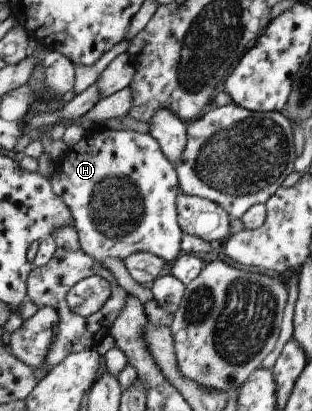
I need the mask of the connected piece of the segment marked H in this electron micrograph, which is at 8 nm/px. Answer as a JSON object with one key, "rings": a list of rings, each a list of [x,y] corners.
{"rings":[[[101,124],[82,133],[80,140],[53,164],[53,172],[48,176],[52,192],[62,200],[72,216],[82,252],[95,261],[109,258],[124,260],[133,252],[148,252],[163,261],[172,262],[181,253],[179,244],[183,235],[176,212],[179,186],[176,171],[160,152],[158,143],[149,132],[112,130]]]}

